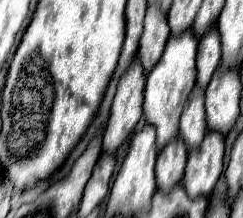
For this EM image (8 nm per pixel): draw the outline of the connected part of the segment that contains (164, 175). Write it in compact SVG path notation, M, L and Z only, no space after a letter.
M175 137L157 155L157 165L155 165L157 189L169 191L175 183L179 183L185 171L185 161L187 161L187 147L181 137Z

